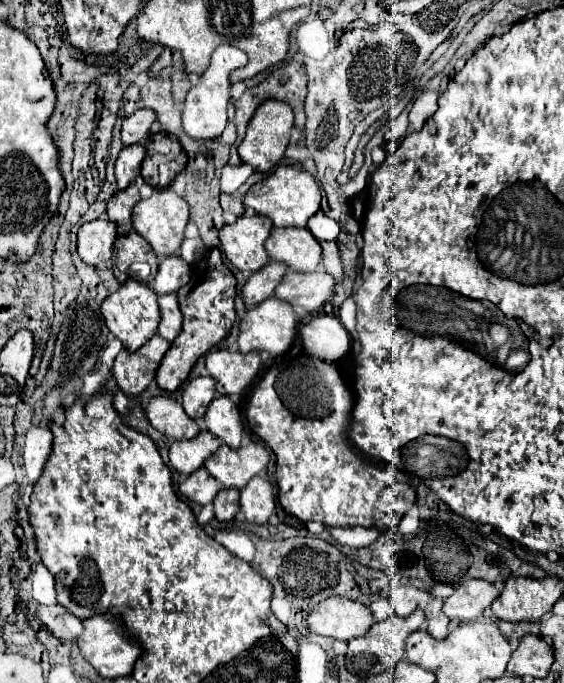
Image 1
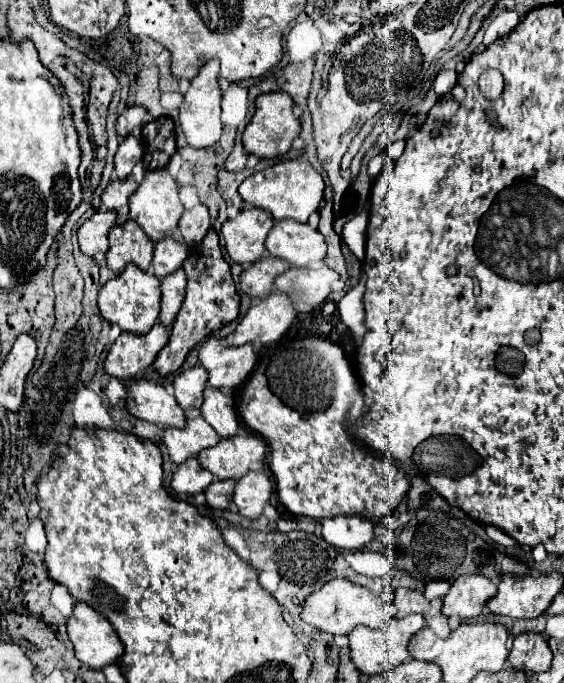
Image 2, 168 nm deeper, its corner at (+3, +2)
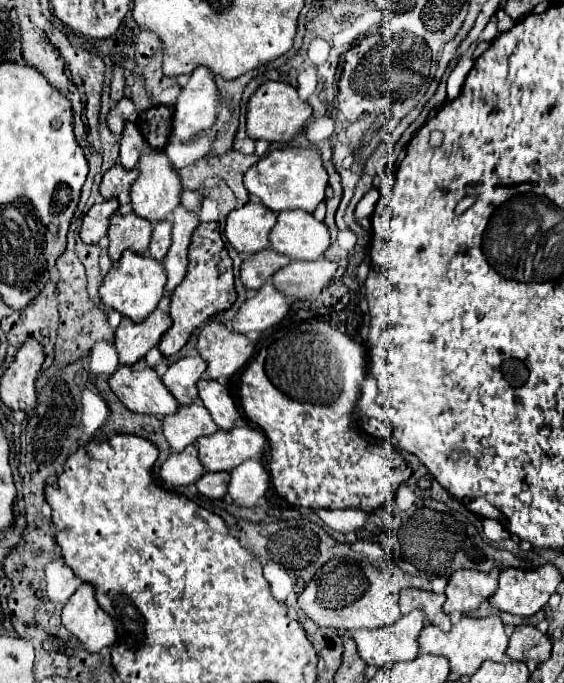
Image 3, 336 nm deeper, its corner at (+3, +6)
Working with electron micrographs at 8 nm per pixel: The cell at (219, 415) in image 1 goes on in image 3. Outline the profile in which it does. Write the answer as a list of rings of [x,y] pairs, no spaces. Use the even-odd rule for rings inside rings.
[[[200,380],[198,392],[200,392],[200,398],[202,398],[204,406],[208,408],[212,420],[216,422],[216,426],[220,430],[234,428],[240,414],[238,414],[238,408],[236,408],[230,392],[226,390],[226,386],[222,386],[216,380]]]

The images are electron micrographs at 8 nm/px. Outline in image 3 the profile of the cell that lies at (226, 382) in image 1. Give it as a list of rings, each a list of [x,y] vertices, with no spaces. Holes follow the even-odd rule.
[[[208,322],[198,334],[198,352],[208,362],[206,374],[212,380],[238,374],[252,358],[254,344],[238,332],[230,332],[222,322]]]

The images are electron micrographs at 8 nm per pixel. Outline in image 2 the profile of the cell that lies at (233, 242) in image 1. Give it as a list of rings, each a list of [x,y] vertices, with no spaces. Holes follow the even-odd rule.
[[[244,208],[236,218],[222,224],[222,236],[230,258],[242,266],[264,254],[264,240],[274,226],[272,214],[260,208]]]

